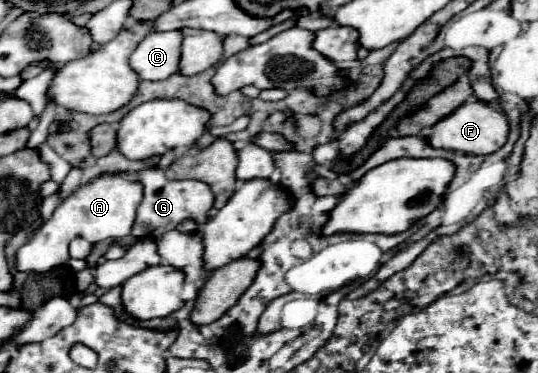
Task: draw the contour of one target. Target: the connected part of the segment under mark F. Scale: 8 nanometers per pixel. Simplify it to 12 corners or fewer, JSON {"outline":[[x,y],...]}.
{"outline":[[479,98],[433,126],[435,148],[485,156],[509,136],[507,116]]}

